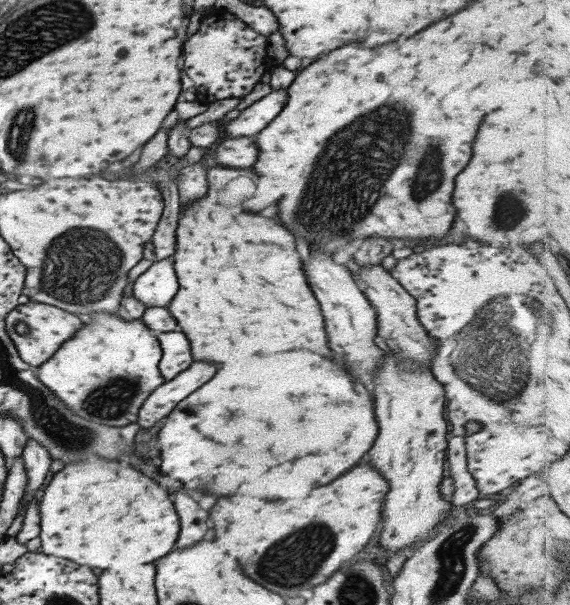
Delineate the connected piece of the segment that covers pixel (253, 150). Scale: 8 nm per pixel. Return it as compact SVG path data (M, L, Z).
M254 137L226 138L216 148L216 166L252 168L259 156Z

